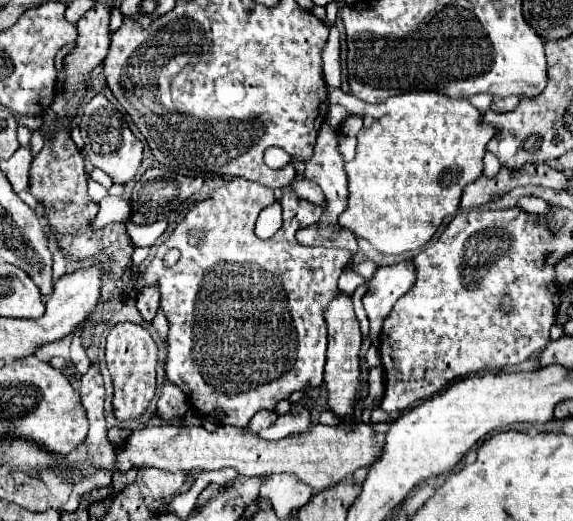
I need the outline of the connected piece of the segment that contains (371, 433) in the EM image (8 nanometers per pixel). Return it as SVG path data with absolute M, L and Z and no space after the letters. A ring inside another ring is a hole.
M359 422L353 428L341 428L341 426L311 426L309 432L297 434L297 436L287 436L277 442L265 442L251 430L241 430L235 426L219 426L217 430L209 432L203 426L153 426L153 428L141 428L135 430L125 446L119 446L115 450L117 454L117 470L127 472L133 466L137 468L161 468L165 472L191 472L191 470L221 470L221 468L235 468L241 476L265 476L265 474L275 474L275 472L289 472L295 474L299 480L309 484L313 490L325 490L331 486L337 486L341 480L351 476L357 468L369 468L377 456L383 454L383 442L385 442L385 430L389 430L391 422L375 422L375 424L365 424Z

